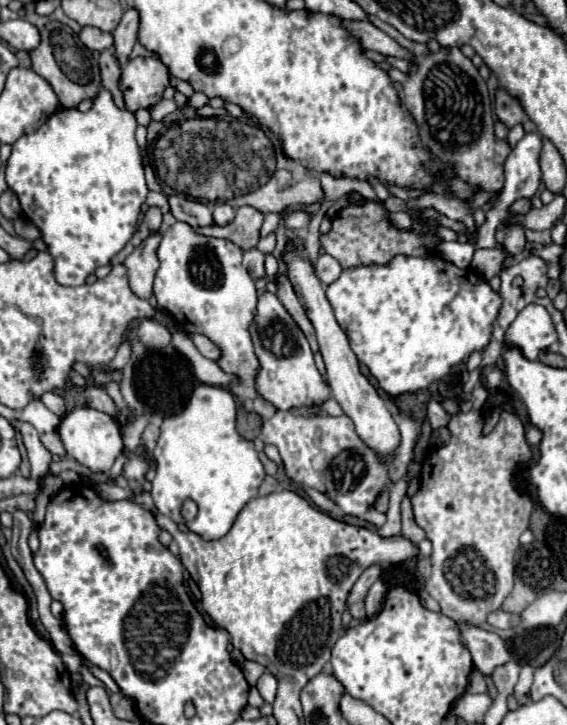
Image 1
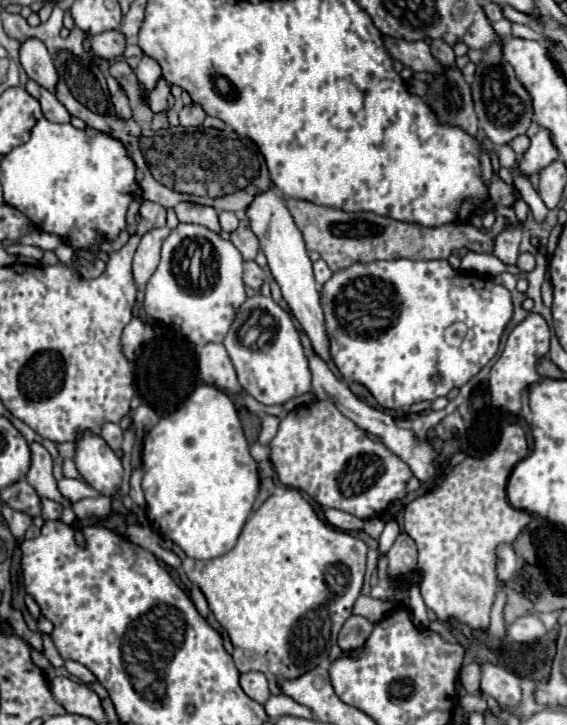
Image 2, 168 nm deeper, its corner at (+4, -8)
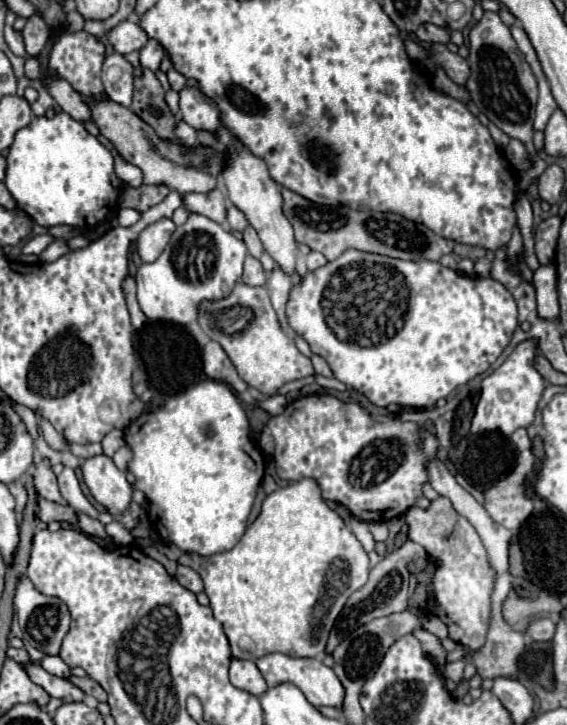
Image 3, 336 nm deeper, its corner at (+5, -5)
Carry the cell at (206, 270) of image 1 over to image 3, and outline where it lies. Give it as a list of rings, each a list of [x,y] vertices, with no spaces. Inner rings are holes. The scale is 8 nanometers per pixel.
[[[190,214],[188,222],[178,226],[170,238],[170,244],[160,254],[158,260],[142,264],[136,270],[136,286],[138,286],[138,304],[148,320],[166,320],[176,324],[196,322],[196,306],[202,300],[220,300],[230,294],[238,278],[242,276],[242,264],[246,258],[246,246],[224,226],[202,214]],[[212,250],[216,260],[212,270],[198,266],[200,252]]]

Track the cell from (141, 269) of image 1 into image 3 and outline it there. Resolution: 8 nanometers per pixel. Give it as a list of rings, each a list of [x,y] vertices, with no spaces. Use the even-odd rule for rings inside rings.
[[[162,218],[142,230],[138,236],[138,254],[142,262],[154,262],[166,248],[170,236],[174,234],[176,224],[170,218]]]

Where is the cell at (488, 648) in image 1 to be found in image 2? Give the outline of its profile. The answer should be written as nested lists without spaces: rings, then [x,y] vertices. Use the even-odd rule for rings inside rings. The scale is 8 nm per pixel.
[[[491,661],[481,665],[481,691],[497,699],[503,707],[515,707],[521,699],[519,677]]]

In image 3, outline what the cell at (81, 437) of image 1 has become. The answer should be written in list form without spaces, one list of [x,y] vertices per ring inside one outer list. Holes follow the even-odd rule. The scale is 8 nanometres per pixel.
[[[108,456],[88,458],[82,466],[84,482],[90,494],[102,504],[112,516],[120,516],[130,508],[132,486],[128,484],[122,470],[118,470]]]

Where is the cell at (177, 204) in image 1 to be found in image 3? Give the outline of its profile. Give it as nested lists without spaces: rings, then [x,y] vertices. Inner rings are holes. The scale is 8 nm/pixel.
[[[214,188],[206,194],[200,194],[200,192],[184,194],[184,208],[196,214],[204,214],[218,224],[226,220],[226,198],[220,188]]]

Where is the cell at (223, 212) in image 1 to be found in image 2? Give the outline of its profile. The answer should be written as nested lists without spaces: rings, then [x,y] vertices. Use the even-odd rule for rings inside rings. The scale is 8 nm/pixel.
[[[221,211],[221,213],[219,213],[219,223],[221,223],[221,229],[223,229],[225,233],[231,233],[231,231],[235,231],[235,229],[237,229],[239,219],[237,219],[237,215],[235,215],[235,213]]]

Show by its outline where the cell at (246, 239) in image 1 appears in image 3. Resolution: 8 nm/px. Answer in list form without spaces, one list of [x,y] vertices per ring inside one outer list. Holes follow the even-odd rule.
[[[248,226],[248,228],[244,230],[244,244],[246,244],[248,252],[250,252],[254,258],[260,258],[260,256],[262,256],[264,248],[262,248],[262,242],[260,242],[260,238],[258,238],[258,234],[256,234],[256,230],[254,230],[252,226]]]

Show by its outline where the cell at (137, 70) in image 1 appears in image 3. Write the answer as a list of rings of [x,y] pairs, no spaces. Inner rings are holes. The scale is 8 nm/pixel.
[[[148,40],[148,44],[140,50],[140,64],[144,68],[158,70],[162,58],[164,58],[164,48],[158,44],[158,40]]]

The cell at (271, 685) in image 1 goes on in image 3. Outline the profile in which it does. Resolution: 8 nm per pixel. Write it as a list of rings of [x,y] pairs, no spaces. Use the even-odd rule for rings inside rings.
[[[232,658],[230,662],[230,682],[236,688],[242,688],[254,696],[260,696],[266,690],[266,682],[262,674],[258,672],[256,664],[252,660],[238,660]]]

